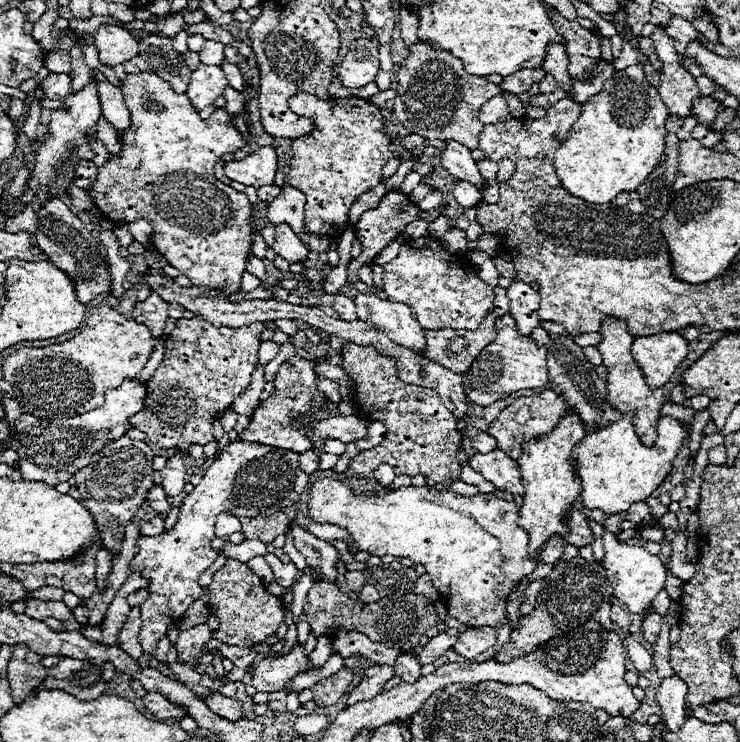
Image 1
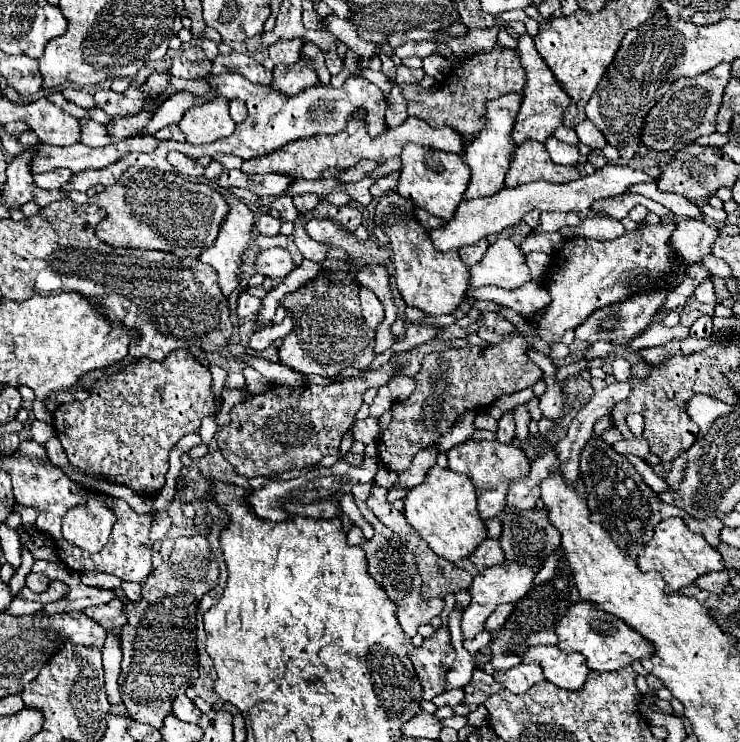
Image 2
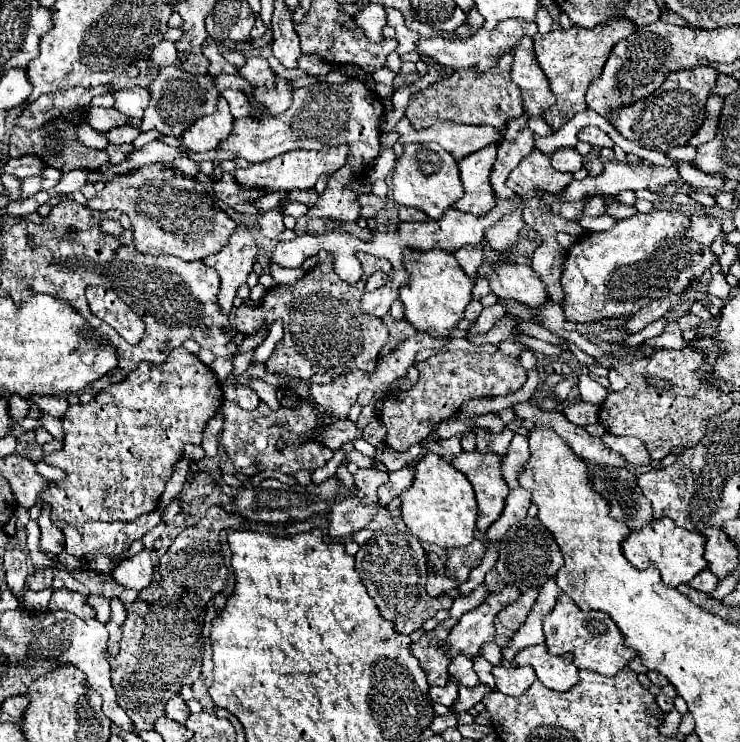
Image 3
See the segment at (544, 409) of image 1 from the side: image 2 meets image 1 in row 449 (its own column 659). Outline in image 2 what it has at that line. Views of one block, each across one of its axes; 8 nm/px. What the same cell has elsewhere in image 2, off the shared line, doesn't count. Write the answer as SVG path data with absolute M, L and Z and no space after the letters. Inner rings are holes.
M592 436L586 442L586 446L582 448L580 474L582 474L582 482L584 482L584 498L590 508L590 518L594 518L594 522L602 524L606 528L606 532L612 536L612 540L622 550L626 550L632 560L636 560L638 554L644 550L646 542L652 536L654 526L658 522L662 522L666 518L674 518L674 516L680 516L692 532L702 534L710 546L718 548L718 544L720 544L718 534L722 528L722 522L718 522L718 518L696 520L690 514L686 514L682 508L664 504L652 492L652 488L648 488L648 484L634 470L634 466L622 454L618 454L610 444L606 444L600 436Z

